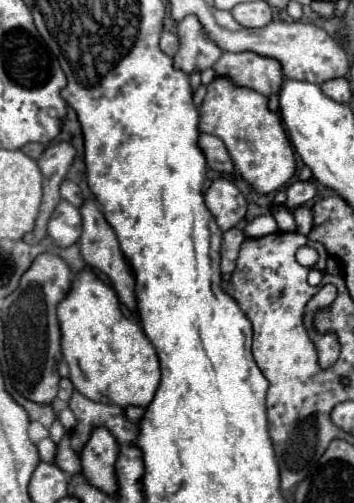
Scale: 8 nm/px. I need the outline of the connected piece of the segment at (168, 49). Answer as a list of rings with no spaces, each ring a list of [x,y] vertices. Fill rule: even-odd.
[[[163,33],[163,35],[161,35],[161,41],[159,41],[159,47],[161,47],[161,51],[163,51],[165,55],[173,57],[173,55],[177,53],[177,49],[179,49],[177,35],[175,35],[175,33]]]

